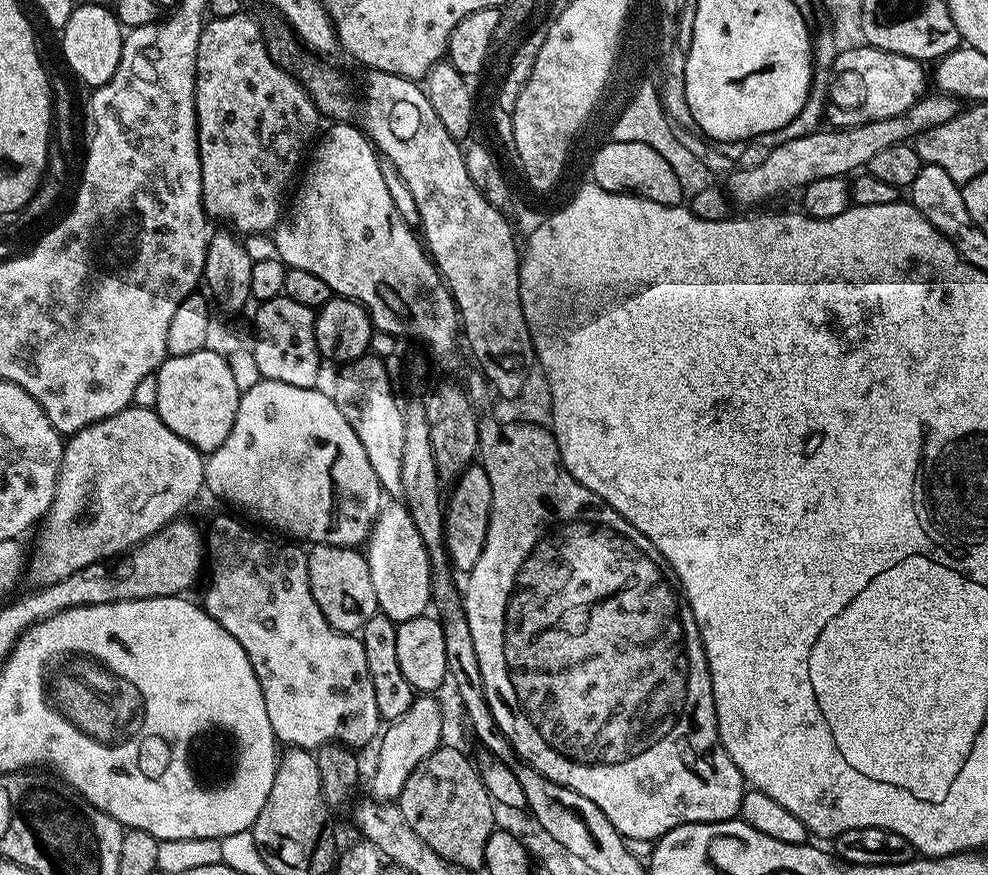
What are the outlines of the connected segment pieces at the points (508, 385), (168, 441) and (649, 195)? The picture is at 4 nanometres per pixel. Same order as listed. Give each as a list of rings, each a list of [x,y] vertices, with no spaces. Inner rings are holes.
[[[369,71],[367,75],[368,101],[364,104],[363,131],[379,155],[397,167],[414,196],[420,215],[418,228],[422,233],[422,243],[456,300],[462,336],[465,341],[468,339],[473,358],[480,363],[485,378],[496,387],[496,396],[501,400],[512,399],[522,390],[522,384],[528,372],[534,368],[536,360],[532,335],[520,301],[522,248],[521,245],[516,245],[518,236],[513,223],[491,205],[478,185],[471,181],[464,161],[465,153],[457,137],[451,136],[446,126],[442,126],[423,87],[417,81],[407,80],[398,74]]]
[[[129,406],[110,418],[71,433],[64,446],[52,505],[35,533],[36,545],[30,548],[27,579],[32,579],[31,583],[36,586],[62,582],[62,578],[74,574],[74,570],[82,570],[82,566],[111,561],[135,548],[177,519],[183,513],[180,511],[202,492],[204,462],[202,453],[186,442],[186,438],[178,438],[150,408]]]
[[[609,139],[592,156],[590,180],[607,192],[640,196],[643,200],[671,208],[683,205],[686,200],[682,186],[678,186],[678,174],[670,170],[670,162],[666,162],[658,150],[653,150],[642,142],[614,142]]]

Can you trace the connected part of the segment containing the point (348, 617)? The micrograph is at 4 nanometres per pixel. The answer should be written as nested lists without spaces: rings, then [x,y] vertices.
[[[314,544],[307,549],[310,594],[318,602],[318,610],[339,632],[359,633],[371,616],[377,615],[374,581],[370,579],[368,557],[360,548],[343,548]]]

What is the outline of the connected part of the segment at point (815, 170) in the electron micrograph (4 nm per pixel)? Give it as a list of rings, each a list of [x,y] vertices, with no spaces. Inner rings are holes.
[[[941,91],[921,96],[910,110],[898,114],[894,118],[868,120],[865,124],[855,124],[853,128],[832,128],[806,134],[802,138],[781,140],[757,164],[749,168],[737,167],[727,177],[726,192],[736,204],[760,204],[763,200],[772,200],[783,192],[802,190],[810,182],[818,182],[822,178],[848,178],[861,170],[867,169],[870,158],[886,146],[894,146],[911,141],[920,133],[934,126],[942,126],[942,122],[950,122],[962,110],[957,97]],[[860,168],[860,169],[859,169]],[[852,172],[852,173],[851,173]]]

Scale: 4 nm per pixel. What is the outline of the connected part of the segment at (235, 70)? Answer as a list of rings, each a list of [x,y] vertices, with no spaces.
[[[244,10],[234,14],[234,18],[209,19],[198,38],[198,58],[196,59],[196,133],[198,134],[198,150],[200,151],[200,169],[202,170],[204,213],[213,221],[225,220],[229,224],[225,225],[236,234],[245,232],[248,236],[260,236],[263,232],[268,234],[275,229],[285,215],[286,205],[289,203],[290,193],[294,188],[294,181],[297,179],[314,141],[322,132],[322,127],[320,128],[322,113],[312,101],[312,96],[300,85],[299,79],[293,73],[291,76],[280,64],[283,63],[278,62],[277,57],[273,56],[270,51],[266,32],[263,32],[260,29],[259,22],[254,17],[247,16],[247,11]]]

